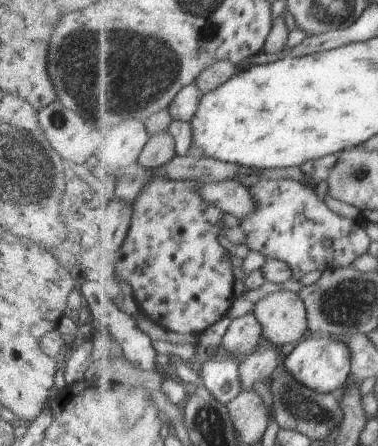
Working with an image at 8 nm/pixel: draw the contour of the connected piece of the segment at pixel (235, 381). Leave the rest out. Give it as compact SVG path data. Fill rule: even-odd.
M205 360L197 382L208 388L208 391L224 405L230 404L242 392L239 364L234 360Z

